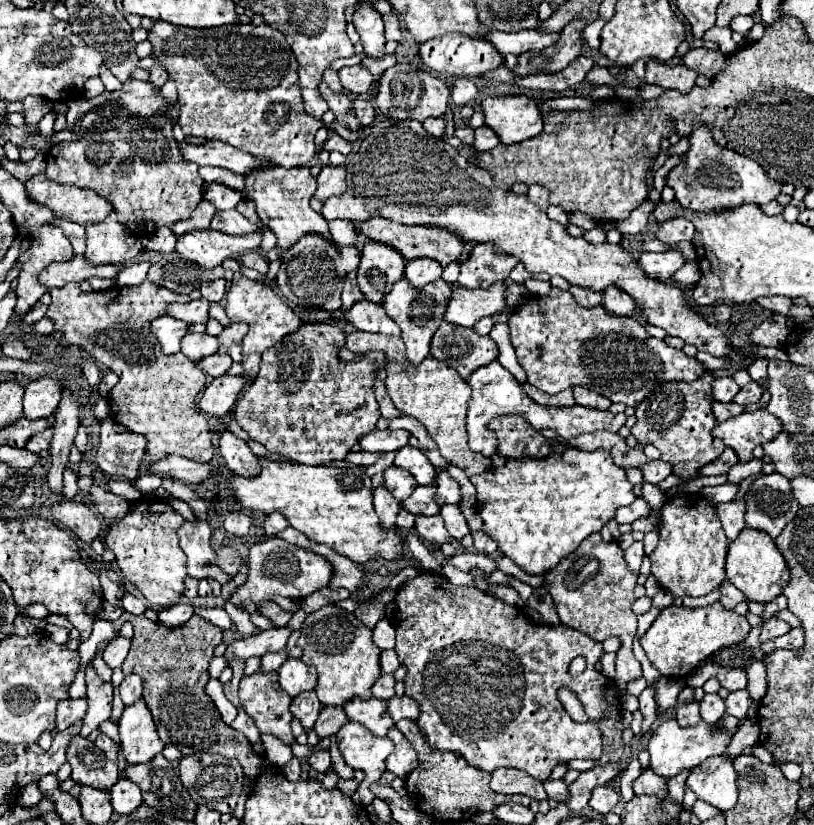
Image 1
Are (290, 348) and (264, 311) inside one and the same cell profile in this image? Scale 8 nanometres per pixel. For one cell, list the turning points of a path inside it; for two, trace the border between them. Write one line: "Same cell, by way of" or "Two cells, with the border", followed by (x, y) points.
Two cells, with the border (249, 384), (258, 375), (263, 353), (272, 346), (275, 346), (280, 340), (285, 339), (286, 336), (294, 335), (294, 332), (300, 331), (303, 323)

